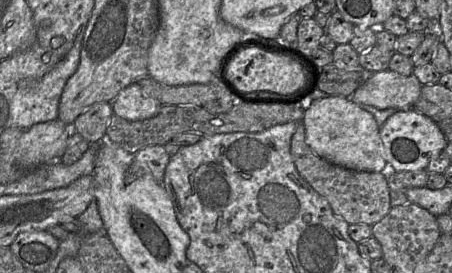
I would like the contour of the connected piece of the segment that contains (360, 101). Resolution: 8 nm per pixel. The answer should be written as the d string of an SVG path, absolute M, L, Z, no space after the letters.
M387 69L374 72L363 81L351 100L358 105L371 105L378 109L406 110L413 108L422 86L414 74L403 76Z

